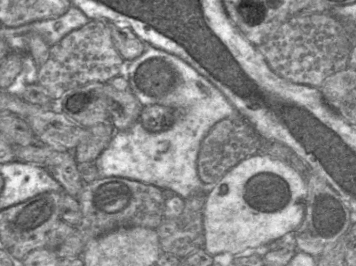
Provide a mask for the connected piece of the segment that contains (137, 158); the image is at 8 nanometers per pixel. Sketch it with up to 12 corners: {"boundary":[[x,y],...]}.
{"boundary":[[152,46],[122,74],[142,106],[178,111],[169,129],[116,131],[94,162],[184,199],[207,187],[201,142],[242,116],[179,57]]}

